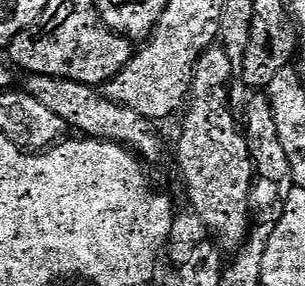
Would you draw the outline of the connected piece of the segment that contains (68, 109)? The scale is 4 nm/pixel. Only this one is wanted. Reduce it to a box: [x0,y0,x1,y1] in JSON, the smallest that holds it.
[23,74,161,163]

